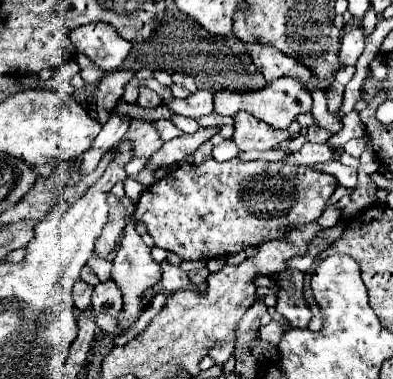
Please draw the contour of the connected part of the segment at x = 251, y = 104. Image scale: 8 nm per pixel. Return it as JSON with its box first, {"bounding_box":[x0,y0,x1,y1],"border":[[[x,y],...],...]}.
{"bounding_box":[214,77,312,129],"border":[[[282,77],[278,81],[268,83],[266,87],[258,89],[258,91],[248,91],[248,93],[226,91],[226,89],[214,91],[214,113],[234,117],[238,111],[248,111],[256,119],[260,119],[276,129],[286,129],[296,119],[296,115],[312,111],[312,95],[306,89],[306,85],[302,85],[302,81],[298,81],[296,77]]]}

